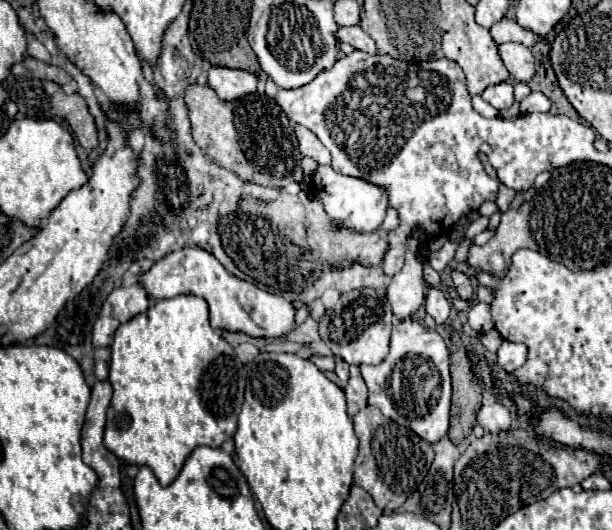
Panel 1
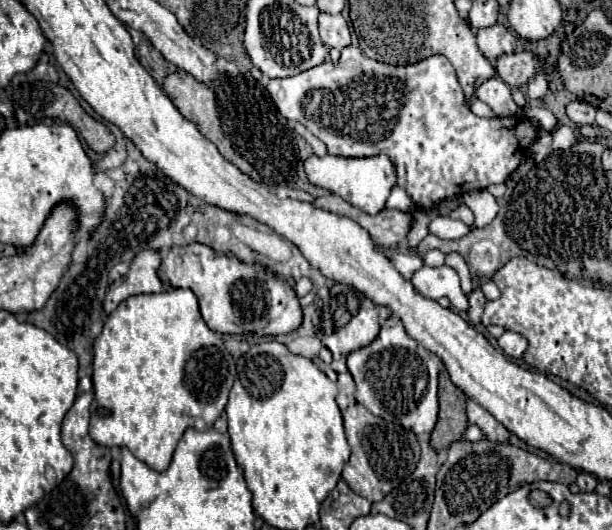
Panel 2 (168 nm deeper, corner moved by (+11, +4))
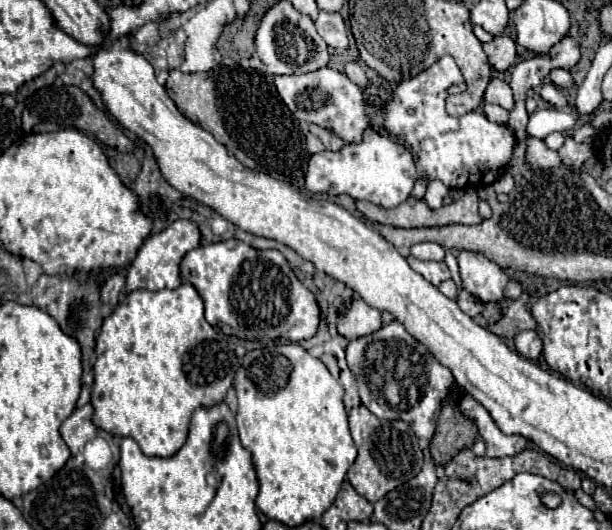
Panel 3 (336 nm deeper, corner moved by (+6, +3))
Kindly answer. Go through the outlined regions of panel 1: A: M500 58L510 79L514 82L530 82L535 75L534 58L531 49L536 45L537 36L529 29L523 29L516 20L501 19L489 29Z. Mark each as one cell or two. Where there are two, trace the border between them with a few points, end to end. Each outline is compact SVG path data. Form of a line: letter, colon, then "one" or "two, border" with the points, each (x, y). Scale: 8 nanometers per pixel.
A: two, border (498, 46), (503, 42), (512, 41), (519, 42), (530, 49)

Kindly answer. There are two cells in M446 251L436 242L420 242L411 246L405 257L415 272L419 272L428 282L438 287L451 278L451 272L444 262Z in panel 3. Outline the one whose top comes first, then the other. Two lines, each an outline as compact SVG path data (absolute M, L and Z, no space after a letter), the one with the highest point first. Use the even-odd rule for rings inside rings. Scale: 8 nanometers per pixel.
M420 242L407 250L419 260L434 260L436 262L444 261L446 251L447 249L440 246L440 244L436 244L436 242Z
M406 252L405 257L410 267L412 267L415 272L422 274L422 276L424 276L428 282L434 284L434 286L438 287L439 284L451 278L451 272L448 270L449 268L444 261L419 260L409 252Z

